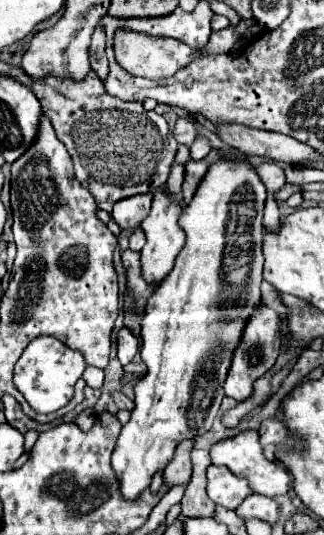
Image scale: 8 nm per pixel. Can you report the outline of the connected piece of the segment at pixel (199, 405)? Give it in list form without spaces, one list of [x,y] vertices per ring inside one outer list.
[[[226,156],[208,166],[192,202],[180,216],[186,244],[176,258],[174,270],[160,282],[144,306],[140,352],[148,374],[134,386],[136,406],[130,422],[122,426],[112,454],[112,468],[120,476],[120,492],[128,500],[138,498],[150,486],[154,472],[172,460],[182,440],[202,436],[212,428],[224,398],[224,380],[232,364],[232,354],[242,340],[246,322],[260,306],[260,284],[264,280],[264,254],[258,240],[248,284],[240,286],[240,296],[232,304],[222,300],[228,284],[220,280],[226,228],[232,208],[242,208],[240,212],[244,214],[240,216],[248,216],[248,220],[262,220],[264,202],[266,188],[252,164],[244,156]]]

